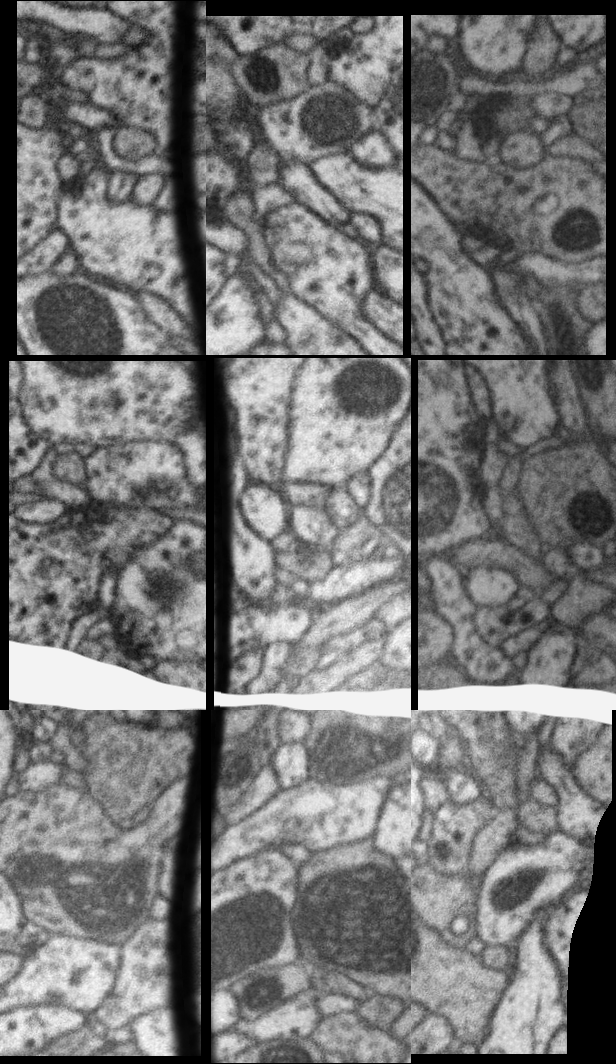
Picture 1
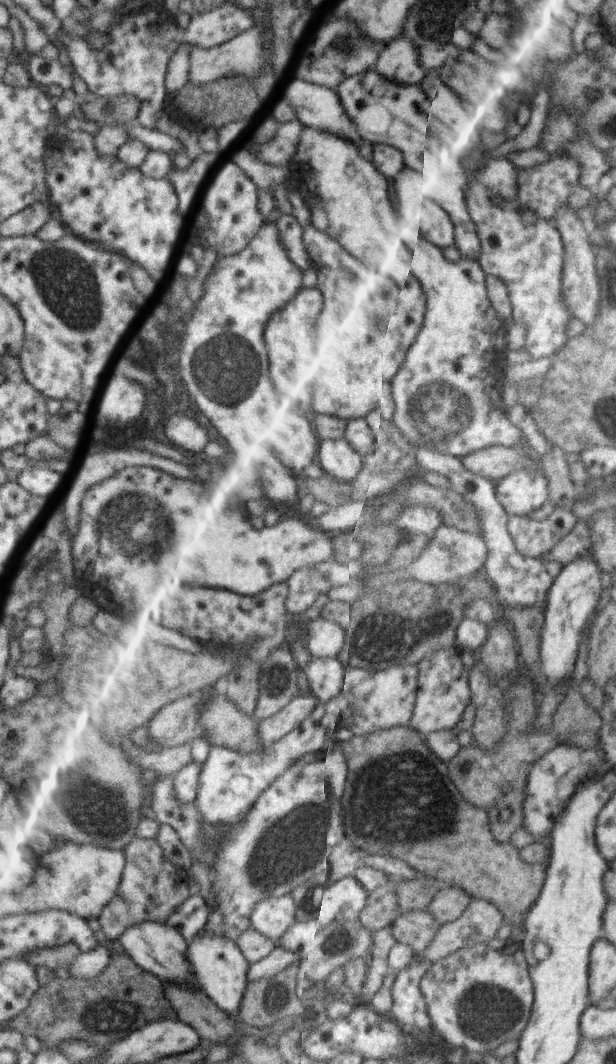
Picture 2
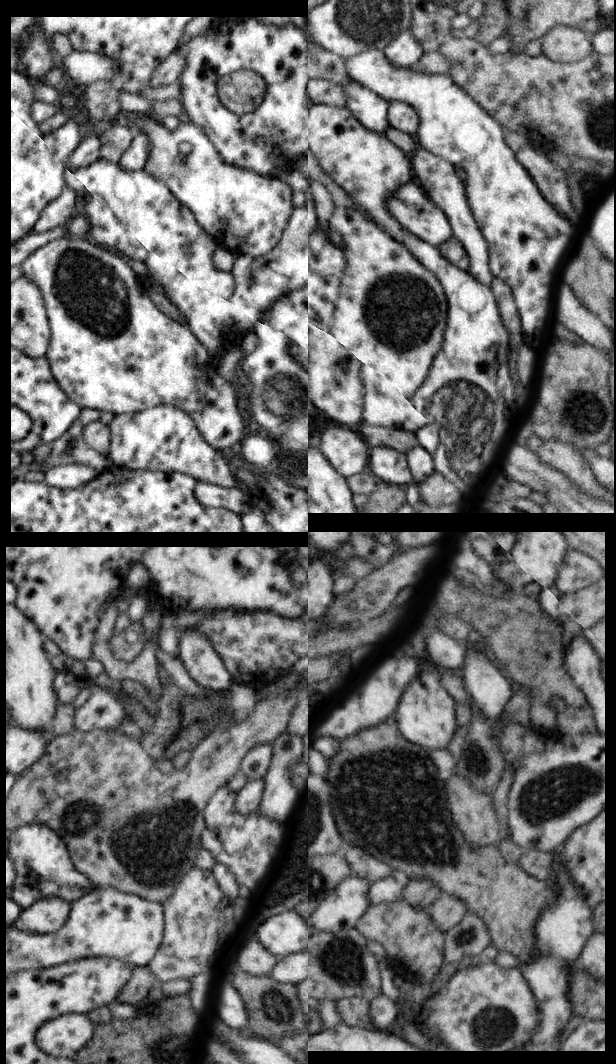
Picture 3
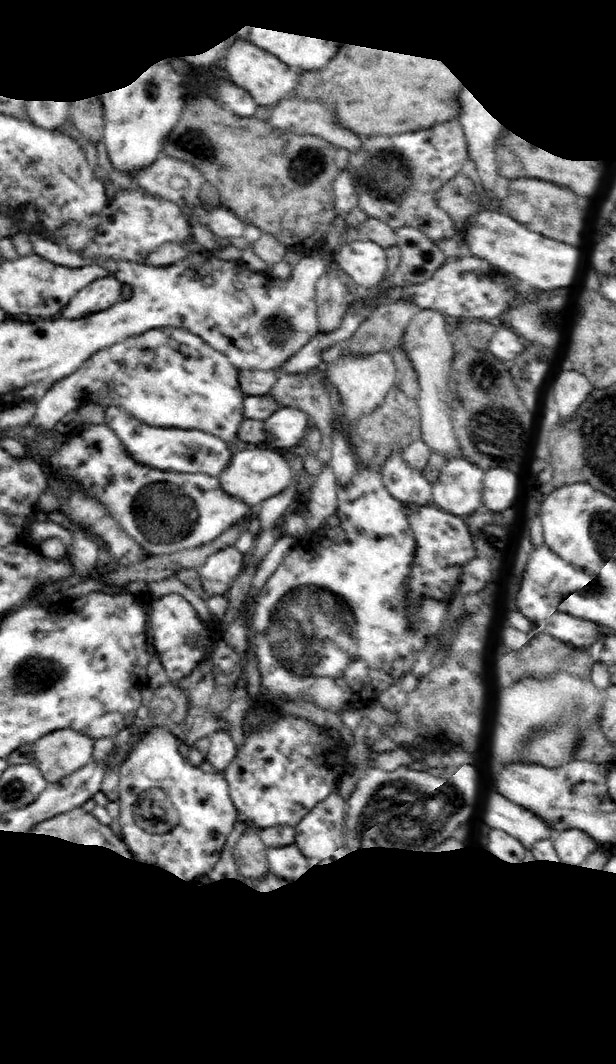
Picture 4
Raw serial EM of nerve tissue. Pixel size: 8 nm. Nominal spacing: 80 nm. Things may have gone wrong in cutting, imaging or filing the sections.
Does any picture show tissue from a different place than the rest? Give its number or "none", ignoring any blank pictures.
none

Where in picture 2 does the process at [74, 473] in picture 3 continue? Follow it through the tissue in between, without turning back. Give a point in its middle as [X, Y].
[40, 482]

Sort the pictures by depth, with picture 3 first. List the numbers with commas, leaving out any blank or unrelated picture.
3, 1, 2, 4

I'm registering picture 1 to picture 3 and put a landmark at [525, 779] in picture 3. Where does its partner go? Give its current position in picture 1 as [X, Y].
[492, 873]

